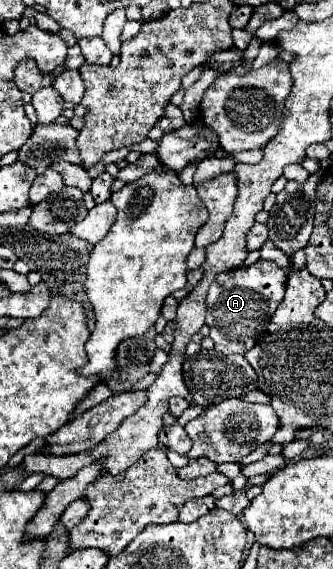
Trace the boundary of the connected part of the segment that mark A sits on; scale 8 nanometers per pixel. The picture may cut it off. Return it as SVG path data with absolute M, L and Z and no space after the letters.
M257 260L255 264L251 264L247 268L237 268L237 270L219 274L217 282L211 284L209 296L207 296L207 326L211 328L209 336L215 342L215 350L225 356L227 354L245 354L247 350L251 350L257 344L259 336L265 332L279 302L283 300L283 292L285 292L285 272L281 266L277 266L271 260Z

